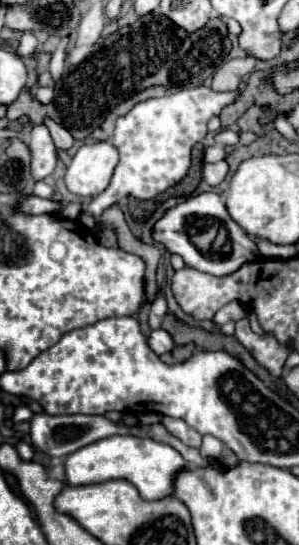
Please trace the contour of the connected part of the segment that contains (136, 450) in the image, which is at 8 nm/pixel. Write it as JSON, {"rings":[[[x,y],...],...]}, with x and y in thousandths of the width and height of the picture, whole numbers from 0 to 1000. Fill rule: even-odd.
{"rings":[[[375,798],[334,806],[254,831],[227,835],[221,842],[221,868],[268,890],[268,883],[368,883],[368,879],[421,879],[435,883],[475,916],[548,916],[589,912],[582,890],[589,875],[609,864],[635,864],[635,850],[569,817],[495,806],[495,802],[448,802],[448,798]]]}

